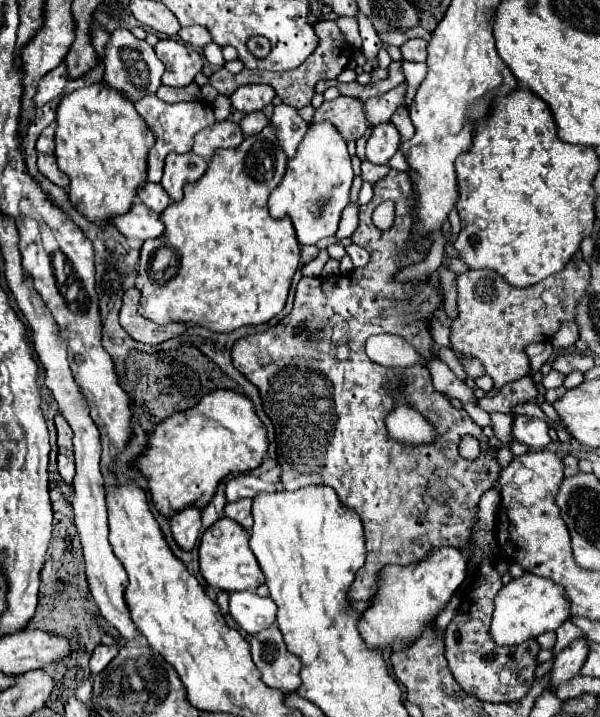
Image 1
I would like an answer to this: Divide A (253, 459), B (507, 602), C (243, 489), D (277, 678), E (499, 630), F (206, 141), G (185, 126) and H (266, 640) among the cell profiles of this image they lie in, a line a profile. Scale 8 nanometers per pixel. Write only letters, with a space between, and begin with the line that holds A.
A
B E
C
D H
F
G

